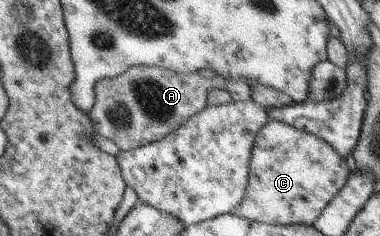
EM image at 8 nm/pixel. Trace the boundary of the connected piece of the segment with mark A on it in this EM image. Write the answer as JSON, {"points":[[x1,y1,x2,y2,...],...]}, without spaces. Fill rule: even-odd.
{"points":[[133,66,133,69,127,69,121,76,101,80,96,85,96,102,90,110,89,119,97,134,111,139,122,151,131,151,131,149,162,141,185,121,192,120,197,113,208,107,208,97,213,89,225,89,234,101,249,103,252,101,250,86,251,84,243,79,221,80,217,76,213,79,206,79,198,72,176,73,155,66]]}

